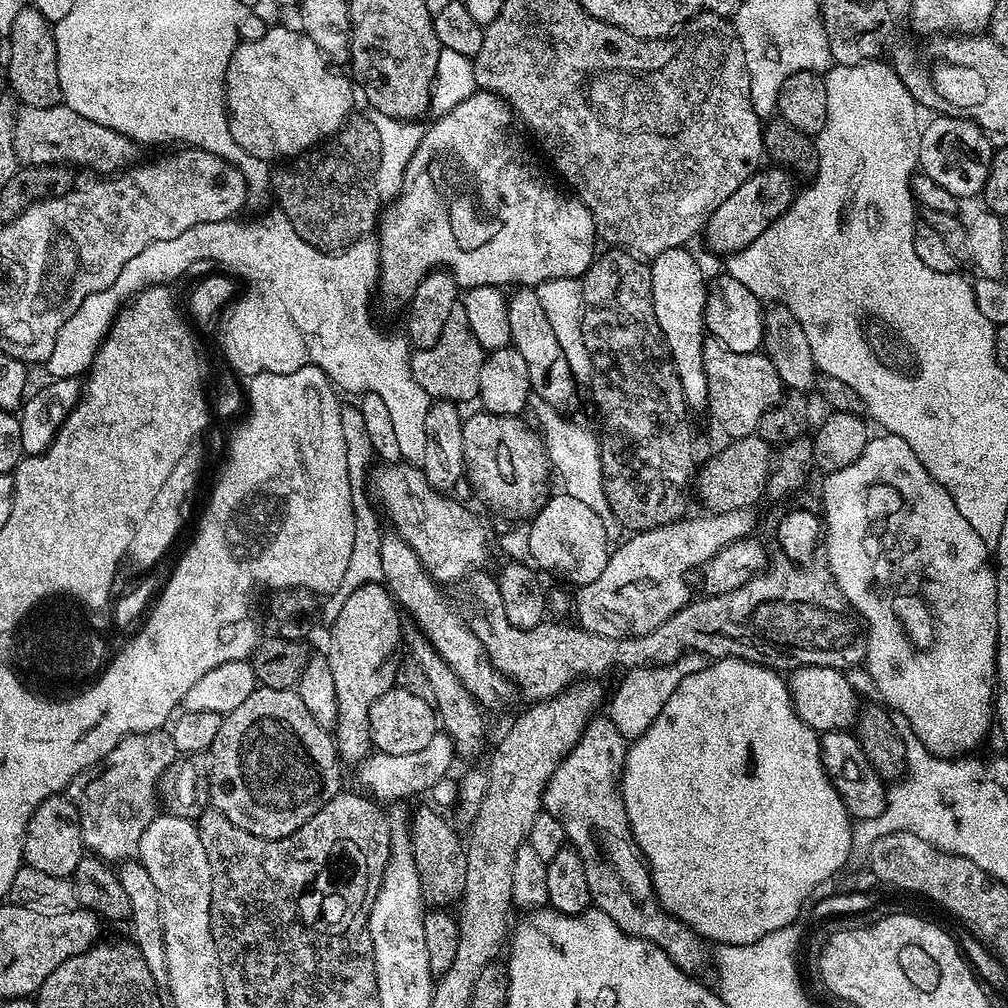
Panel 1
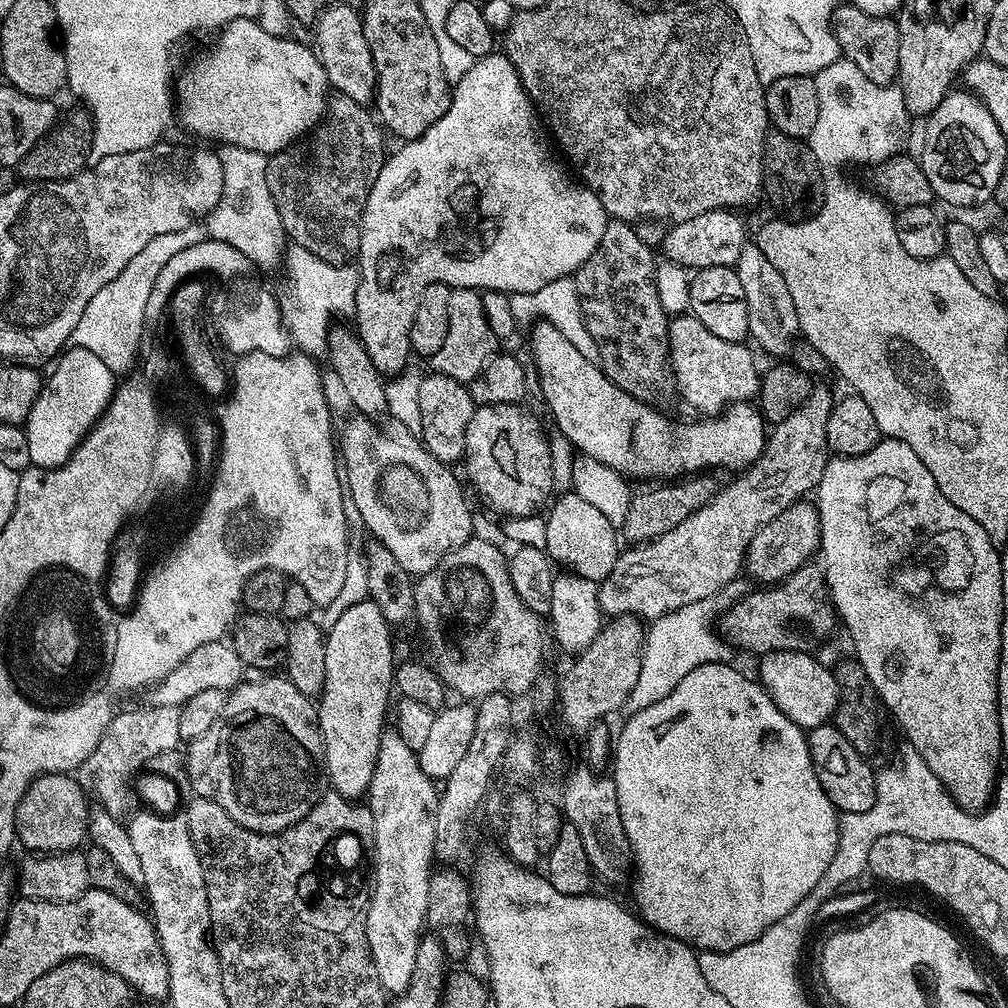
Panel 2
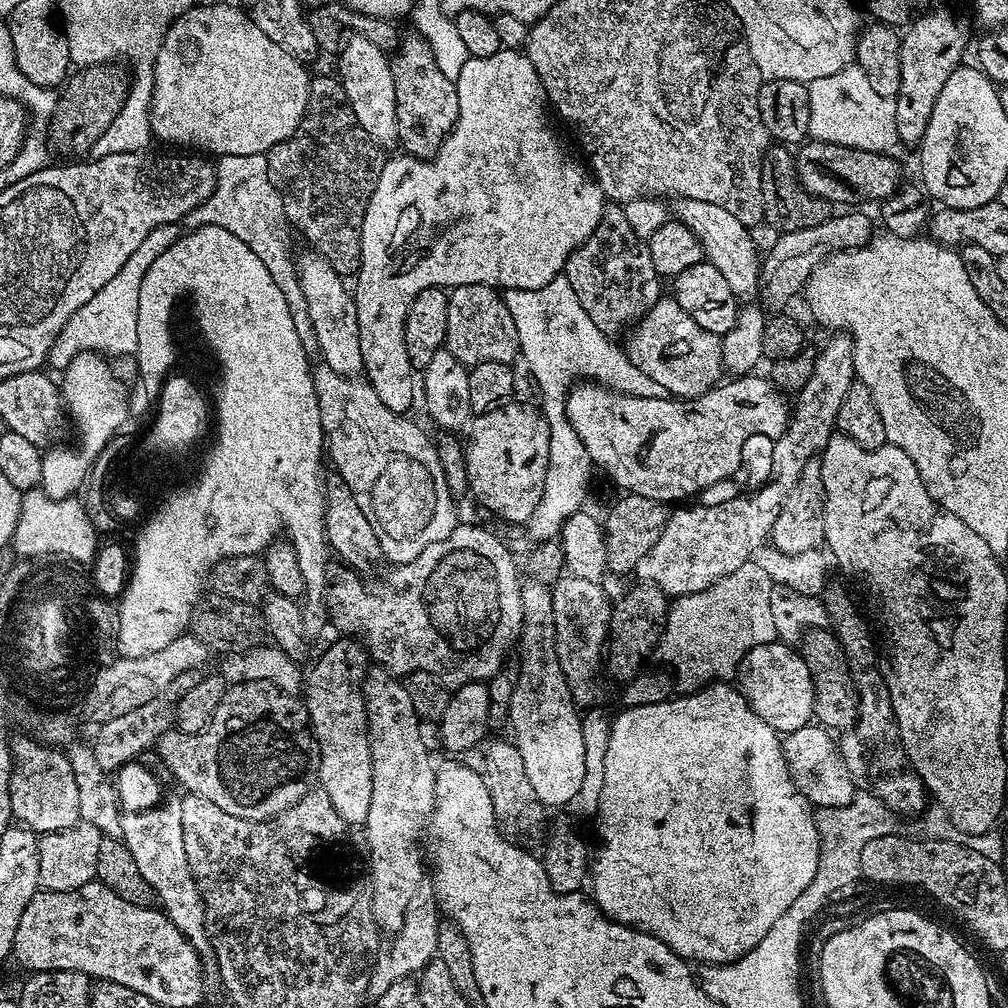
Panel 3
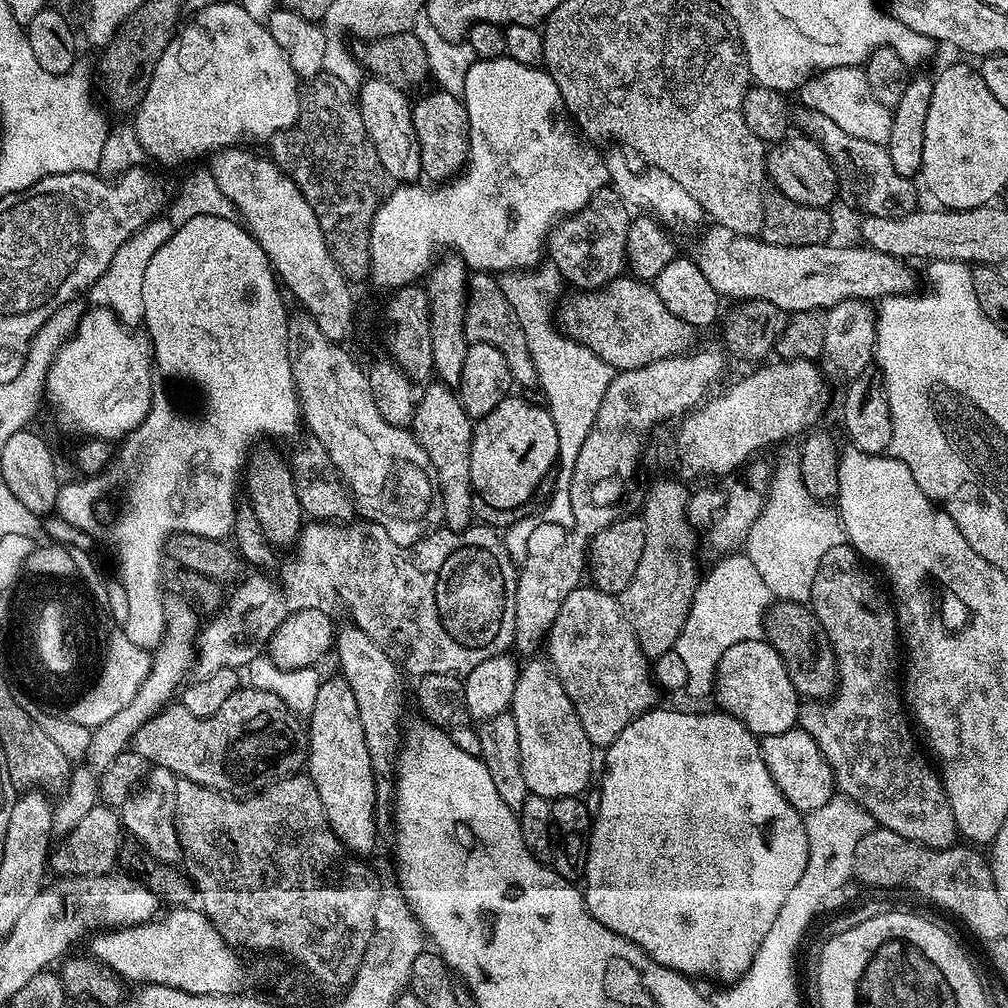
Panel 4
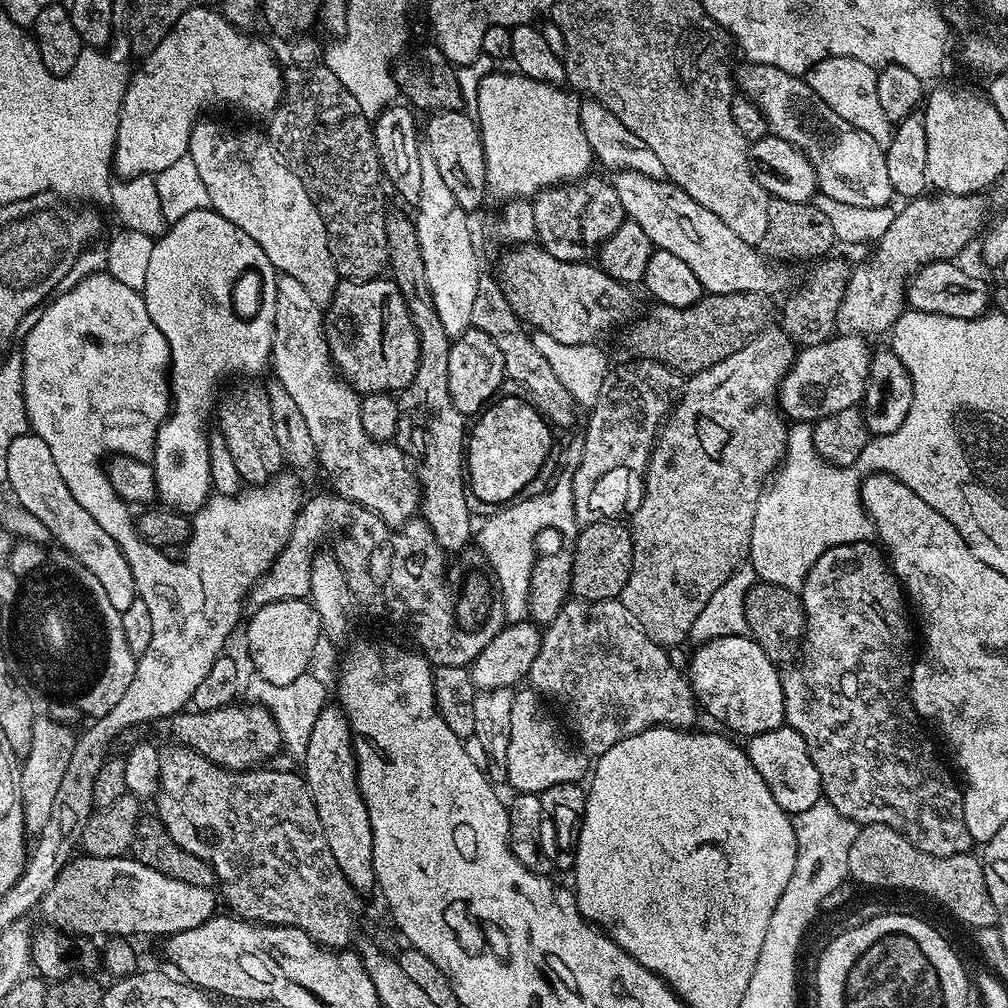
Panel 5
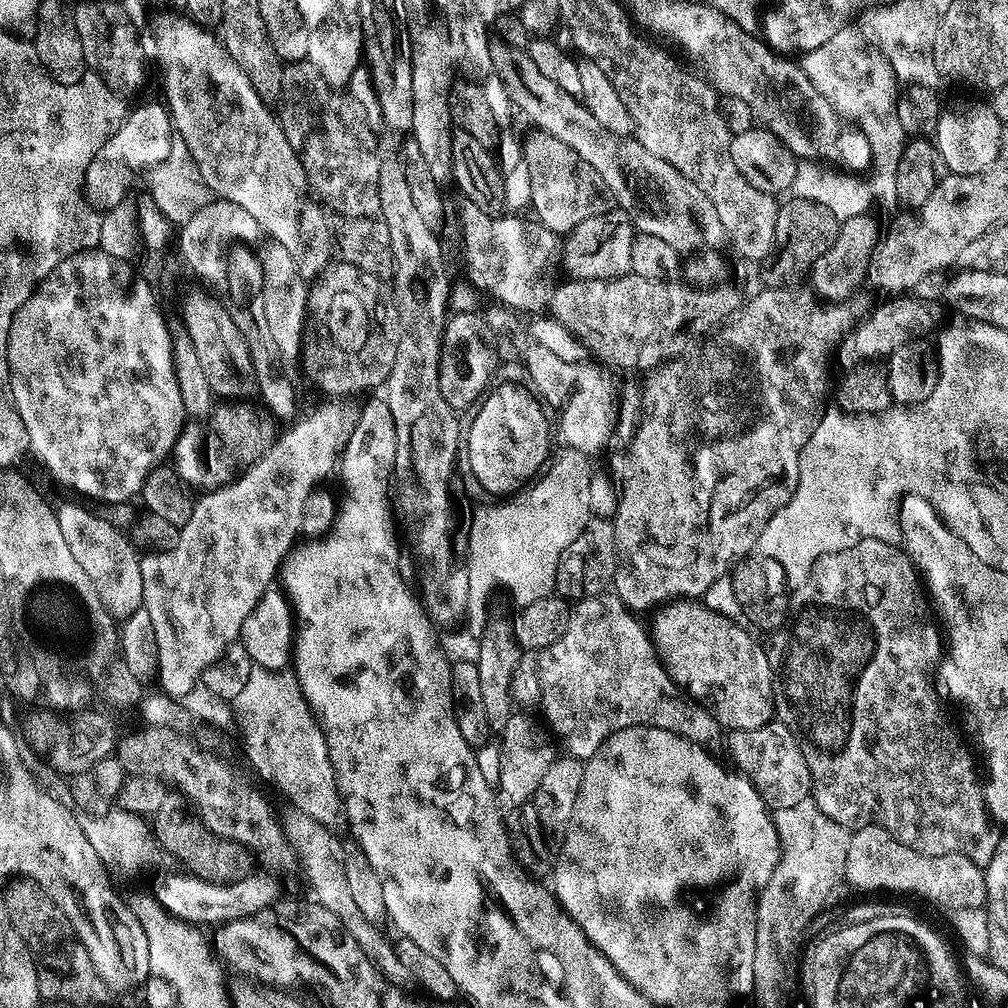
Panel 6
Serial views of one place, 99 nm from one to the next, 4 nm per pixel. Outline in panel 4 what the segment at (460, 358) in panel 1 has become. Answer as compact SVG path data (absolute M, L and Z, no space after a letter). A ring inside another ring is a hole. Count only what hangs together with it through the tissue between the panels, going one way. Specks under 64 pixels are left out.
M489 272L471 273L468 279L468 296L464 307L464 336L469 343L492 344L502 352L506 358L507 369L510 370L515 385L534 388L538 384L537 370L530 359L529 347L526 343L526 334L518 314L502 293L499 279Z

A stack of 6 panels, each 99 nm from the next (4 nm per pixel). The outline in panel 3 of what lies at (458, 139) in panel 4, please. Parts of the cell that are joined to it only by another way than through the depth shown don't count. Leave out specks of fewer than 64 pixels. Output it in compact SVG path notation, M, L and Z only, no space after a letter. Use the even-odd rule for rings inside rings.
M417 34L405 35L397 44L391 57L392 73L394 74L394 102L398 116L398 144L409 156L417 156L419 160L431 160L442 146L444 139L452 133L458 118L458 90L456 82L446 78L434 60L431 46Z

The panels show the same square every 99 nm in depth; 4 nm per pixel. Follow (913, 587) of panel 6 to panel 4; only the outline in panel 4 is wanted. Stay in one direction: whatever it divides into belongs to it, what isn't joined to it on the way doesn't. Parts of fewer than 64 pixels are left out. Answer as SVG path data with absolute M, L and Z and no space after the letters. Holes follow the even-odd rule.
M842 542L838 546L826 550L826 554L822 554L822 562L818 562L818 570L814 574L814 582L812 583L810 607L813 614L818 618L822 630L826 630L826 634L830 638L832 649L836 655L836 665L840 667L840 678L836 685L836 695L832 699L823 702L801 703L798 724L799 727L804 729L806 734L810 734L810 738L814 738L818 742L818 746L822 750L826 762L832 768L832 777L836 780L837 789L843 795L847 796L848 799L853 800L856 804L861 804L879 827L888 828L894 834L902 834L902 838L906 838L910 842L918 842L927 848L950 848L958 840L956 823L954 822L954 810L950 810L950 802L946 798L946 790L944 789L944 784L940 781L937 769L933 765L933 769L928 765L927 758L920 753L920 748L916 745L916 740L912 737L911 730L908 729L910 720L906 715L905 701L902 699L902 684L898 676L896 680L896 644L898 648L896 613L893 605L890 603L889 597L887 595L884 597L876 589L876 584L868 577L867 570L869 571L865 561L860 559L858 553L847 542Z

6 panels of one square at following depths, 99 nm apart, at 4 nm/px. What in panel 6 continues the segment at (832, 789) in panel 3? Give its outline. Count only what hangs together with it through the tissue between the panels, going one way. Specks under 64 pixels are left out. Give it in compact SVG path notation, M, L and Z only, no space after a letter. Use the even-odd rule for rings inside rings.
M769 722L750 730L735 729L729 736L732 736L728 740L728 748L732 751L731 763L748 777L748 781L755 786L769 809L794 806L797 802L809 799L812 775L806 766L799 740L787 726Z

